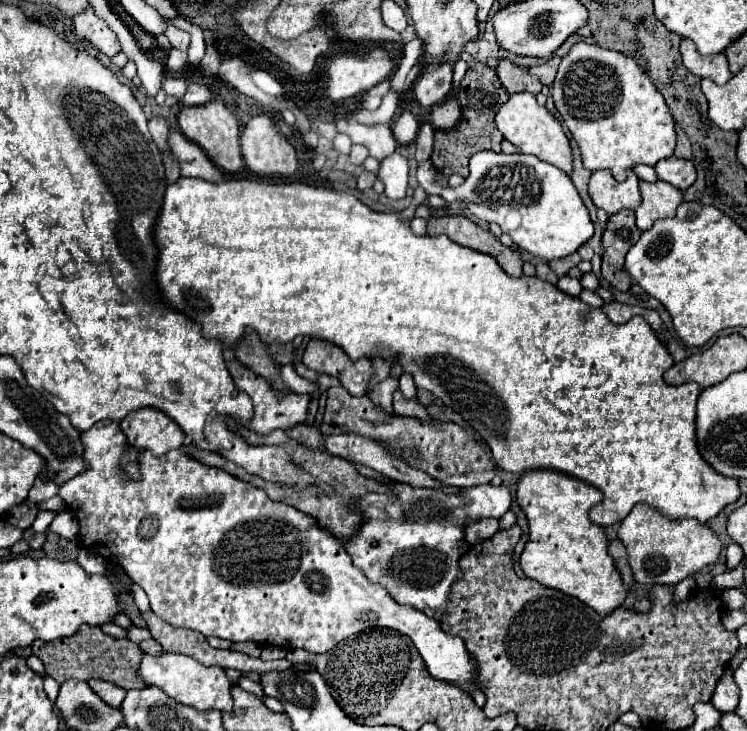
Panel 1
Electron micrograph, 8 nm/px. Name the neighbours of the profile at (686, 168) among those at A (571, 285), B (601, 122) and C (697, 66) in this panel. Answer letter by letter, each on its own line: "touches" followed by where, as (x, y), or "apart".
A: apart
B: touches (662, 159)
C: apart

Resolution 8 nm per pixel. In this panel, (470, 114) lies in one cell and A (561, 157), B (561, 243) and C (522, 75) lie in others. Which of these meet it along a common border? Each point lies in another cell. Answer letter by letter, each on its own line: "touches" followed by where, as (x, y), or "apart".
A: touches (495, 114)
B: touches (476, 153)
C: touches (499, 80)

